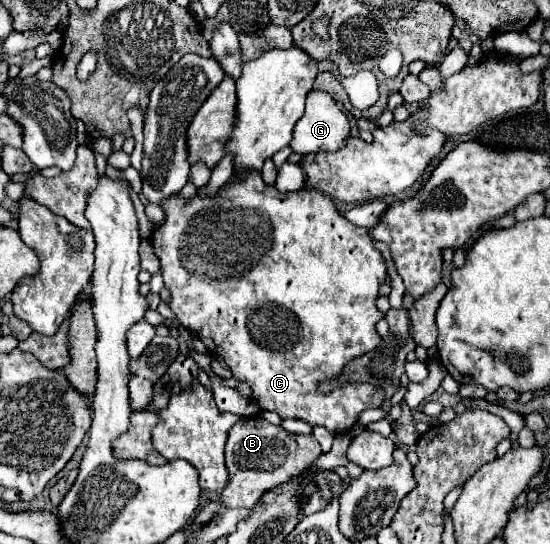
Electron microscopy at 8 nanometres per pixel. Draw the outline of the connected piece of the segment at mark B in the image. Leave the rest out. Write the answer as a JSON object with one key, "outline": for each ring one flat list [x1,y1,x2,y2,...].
{"outline":[[243,417,231,427,225,445,229,485,223,489,221,495,203,493,203,499,219,501,227,507,253,509,253,505,261,499,265,491,289,481,289,477,297,473,303,473,309,465,313,465,313,461,317,461,319,455,321,447,313,435,291,435,283,427,275,427,269,421]]}

